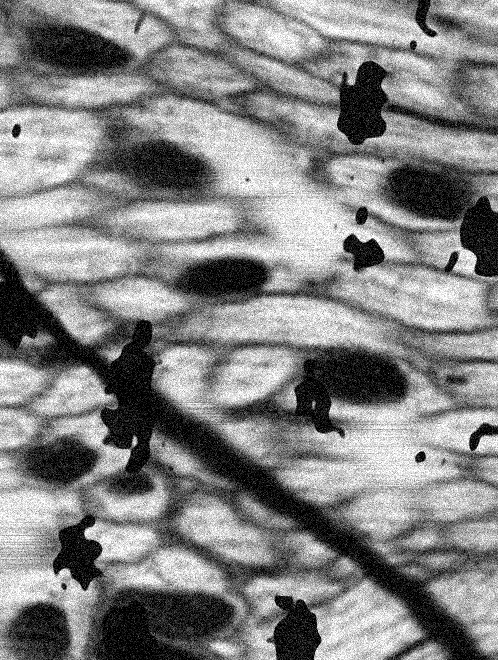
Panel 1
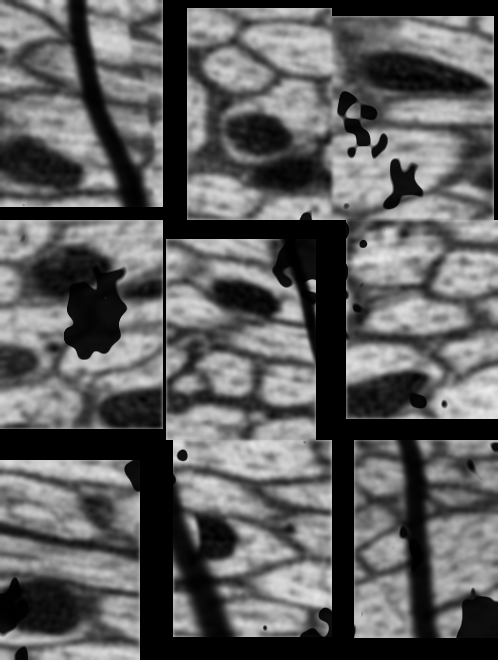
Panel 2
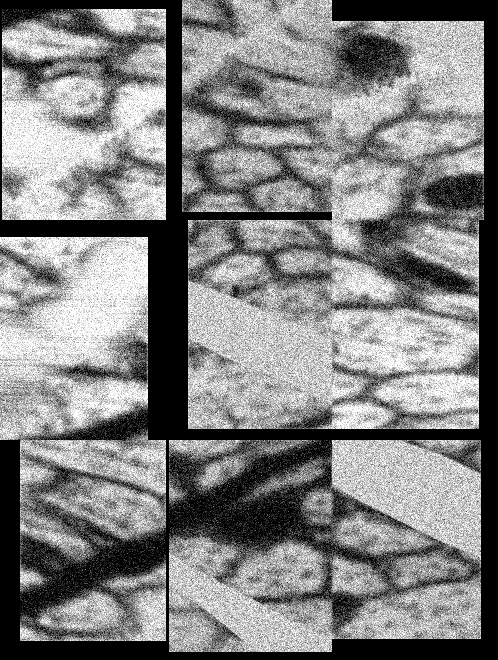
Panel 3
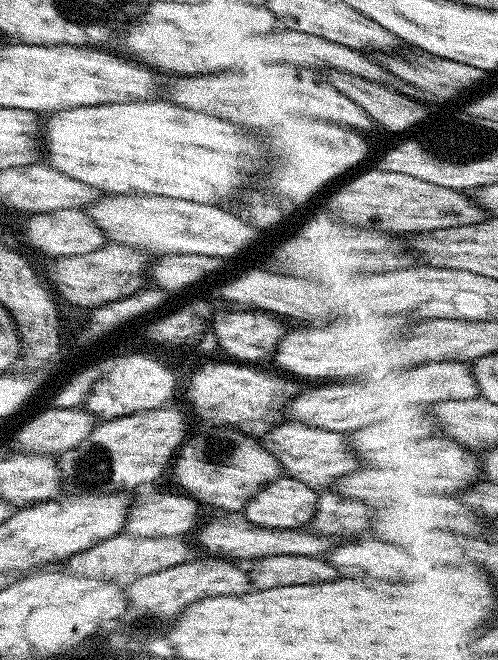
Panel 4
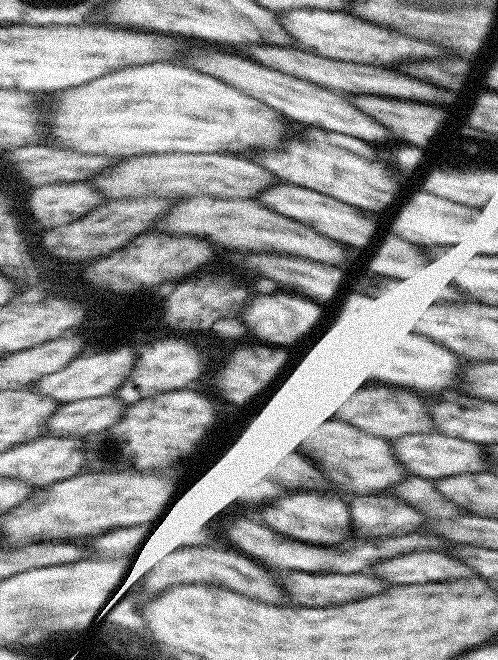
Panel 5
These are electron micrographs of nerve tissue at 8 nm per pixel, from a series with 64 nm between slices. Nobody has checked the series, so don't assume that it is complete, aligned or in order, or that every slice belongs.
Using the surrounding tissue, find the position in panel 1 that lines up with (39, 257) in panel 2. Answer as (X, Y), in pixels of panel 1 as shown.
(37, 444)

